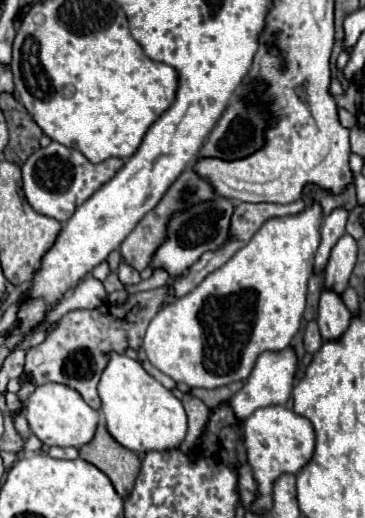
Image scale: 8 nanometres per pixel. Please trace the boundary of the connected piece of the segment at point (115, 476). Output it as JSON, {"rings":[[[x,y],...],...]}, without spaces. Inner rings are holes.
{"rings":[[[98,424],[92,442],[80,448],[80,458],[102,470],[122,498],[132,492],[134,480],[140,470],[140,460],[134,452],[120,446],[108,434],[104,424]]]}

